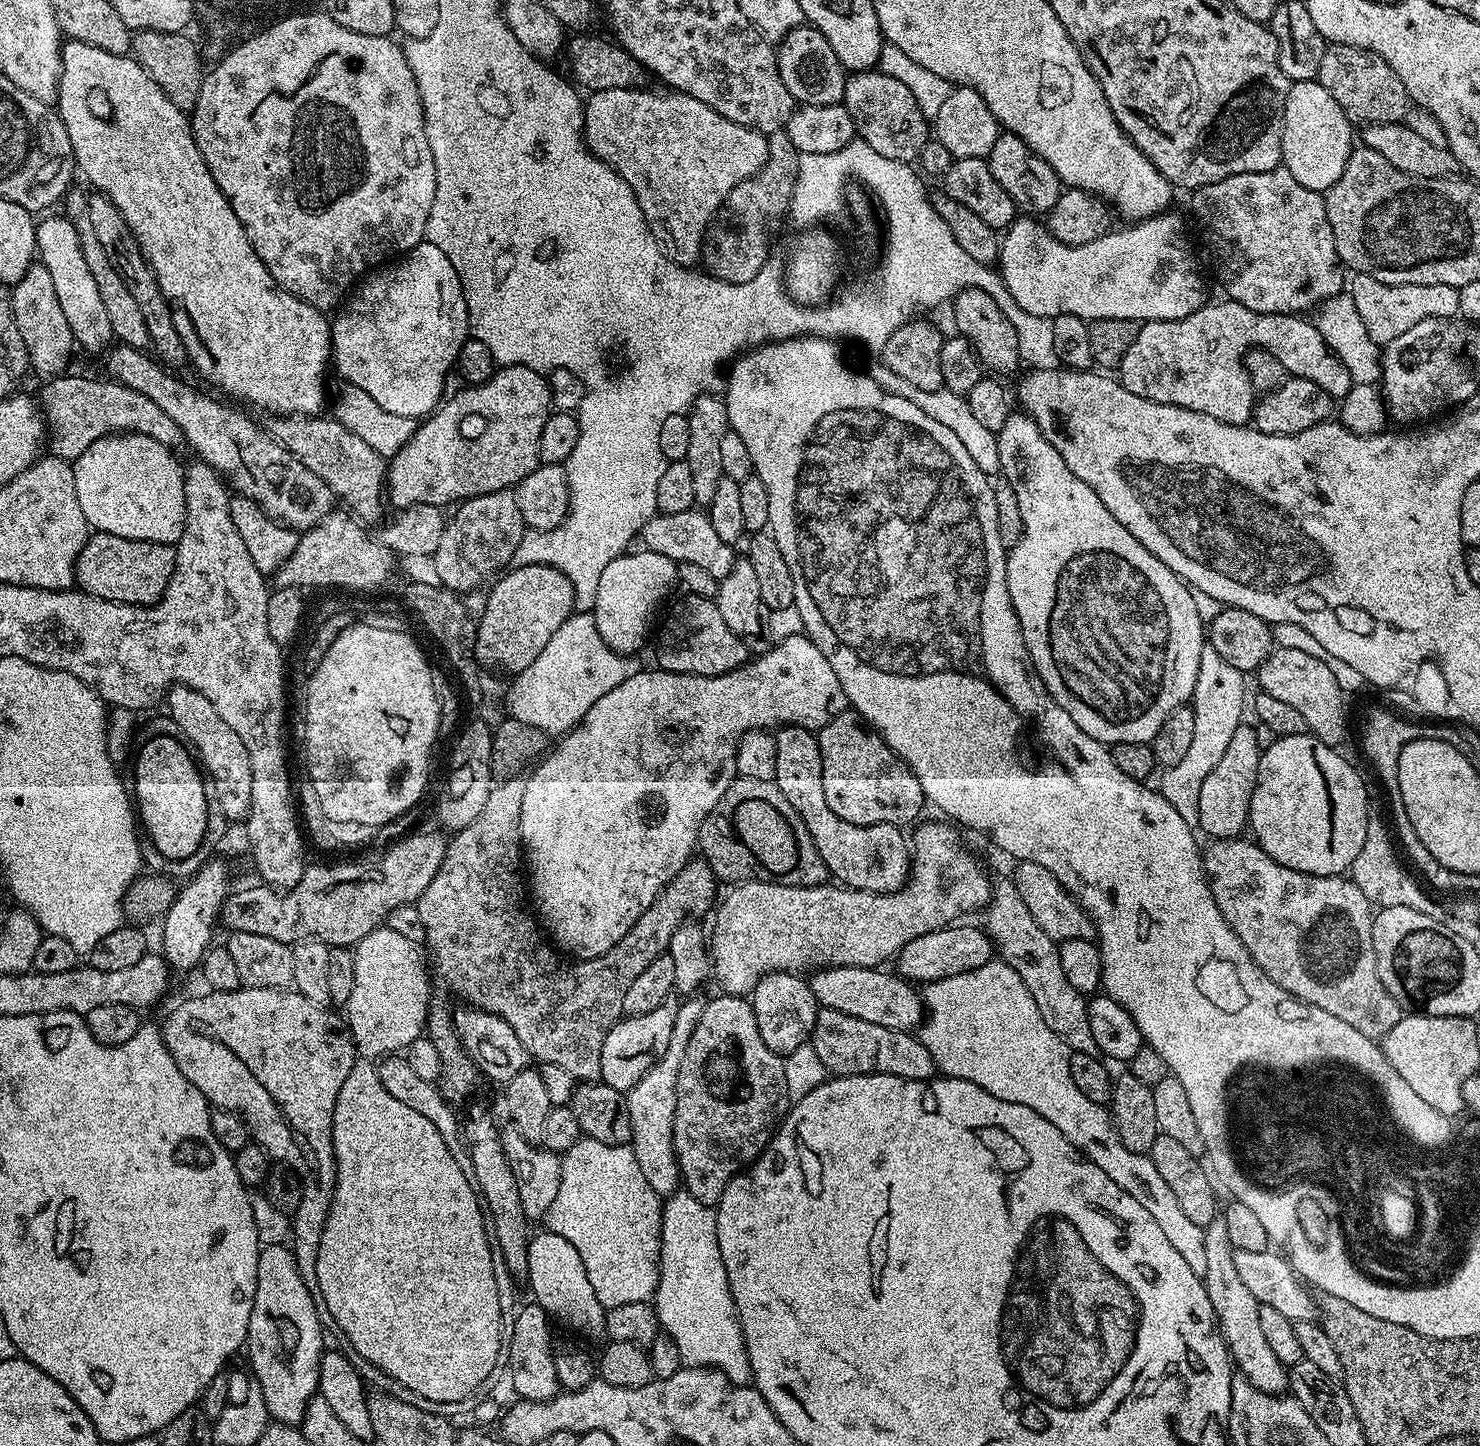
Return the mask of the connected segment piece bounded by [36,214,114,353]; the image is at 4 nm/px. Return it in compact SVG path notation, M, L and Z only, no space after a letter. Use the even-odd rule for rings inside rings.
M63 214L45 215L36 226L36 250L39 263L50 270L50 278L54 282L54 290L58 293L58 302L62 306L62 314L66 314L66 323L72 331L73 341L80 344L88 352L103 353L113 343L110 330L110 317L106 315L106 306L98 295L98 285L90 275L86 266L86 257L82 255L82 242L78 238L78 230Z

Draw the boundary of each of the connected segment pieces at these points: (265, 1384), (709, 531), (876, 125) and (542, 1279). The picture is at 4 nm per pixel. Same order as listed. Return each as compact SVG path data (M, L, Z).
M269 1244L261 1247L260 1257L258 1258L258 1286L254 1290L254 1306L250 1310L250 1326L248 1327L248 1338L246 1341L246 1353L248 1352L248 1360L252 1363L251 1375L262 1386L262 1398L268 1407L268 1415L275 1423L290 1424L293 1426L299 1425L300 1421L304 1419L304 1411L308 1405L308 1401L318 1392L318 1370L317 1366L320 1364L320 1357L325 1351L324 1345L326 1333L320 1327L320 1319L318 1318L318 1310L314 1306L314 1296L310 1294L310 1290L306 1290L306 1282L302 1282L302 1278L298 1274L298 1262L296 1256L293 1254L291 1247L284 1244Z
M693 510L682 514L661 512L652 516L650 522L642 526L638 544L645 552L666 554L666 558L675 560L677 565L702 566L702 570L706 570L706 574L714 574L717 581L730 574L738 559L737 553L732 553L735 552L733 545L722 542L722 538L718 538L718 533L714 530L707 511L704 510Z
M878 70L851 73L844 81L842 103L854 122L856 136L874 146L882 158L915 161L930 138L930 121L918 110L914 94L890 74Z
M547 1230L533 1235L528 1241L528 1279L527 1287L532 1287L531 1299L539 1304L557 1325L569 1328L580 1336L589 1336L596 1340L605 1335L604 1318L606 1310L602 1302L598 1302L598 1294L594 1294L594 1286L590 1286L590 1277L586 1275L586 1266L582 1266L582 1258L578 1258L578 1250L562 1238L562 1234L554 1234Z

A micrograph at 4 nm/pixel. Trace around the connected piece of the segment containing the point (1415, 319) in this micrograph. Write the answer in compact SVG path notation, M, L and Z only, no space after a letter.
M1359 274L1353 275L1350 280L1350 294L1354 298L1354 306L1358 306L1358 318L1362 318L1370 338L1374 338L1374 342L1381 346L1406 334L1406 330L1414 330L1414 326L1423 320L1452 320L1459 317L1459 293L1460 289L1454 286L1387 284L1378 282L1378 278Z

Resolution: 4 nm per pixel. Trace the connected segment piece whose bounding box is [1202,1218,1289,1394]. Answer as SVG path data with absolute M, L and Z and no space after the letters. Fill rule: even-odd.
M1222 1218L1211 1220L1203 1225L1204 1251L1206 1257L1206 1274L1202 1277L1206 1286L1206 1294L1210 1298L1210 1306L1218 1321L1218 1331L1228 1347L1229 1357L1235 1371L1243 1379L1263 1392L1284 1394L1289 1391L1288 1368L1270 1351L1266 1342L1266 1333L1262 1331L1262 1321L1258 1319L1261 1304L1250 1294L1250 1290L1242 1283L1238 1269L1234 1266L1233 1246L1230 1234L1226 1230L1226 1222Z

